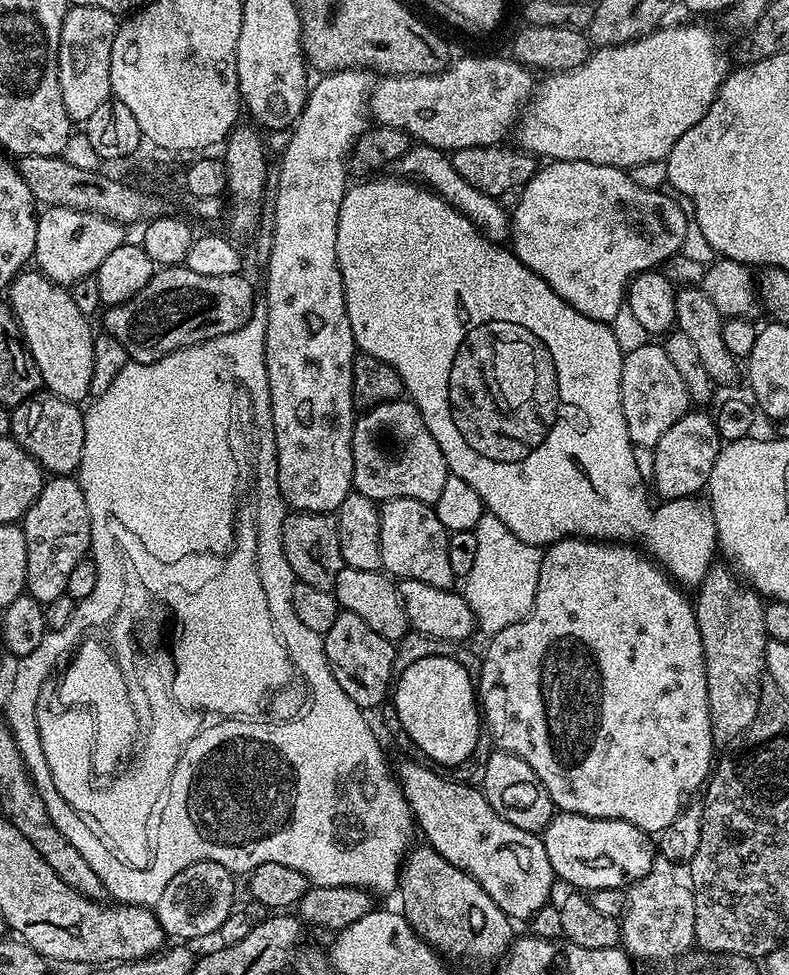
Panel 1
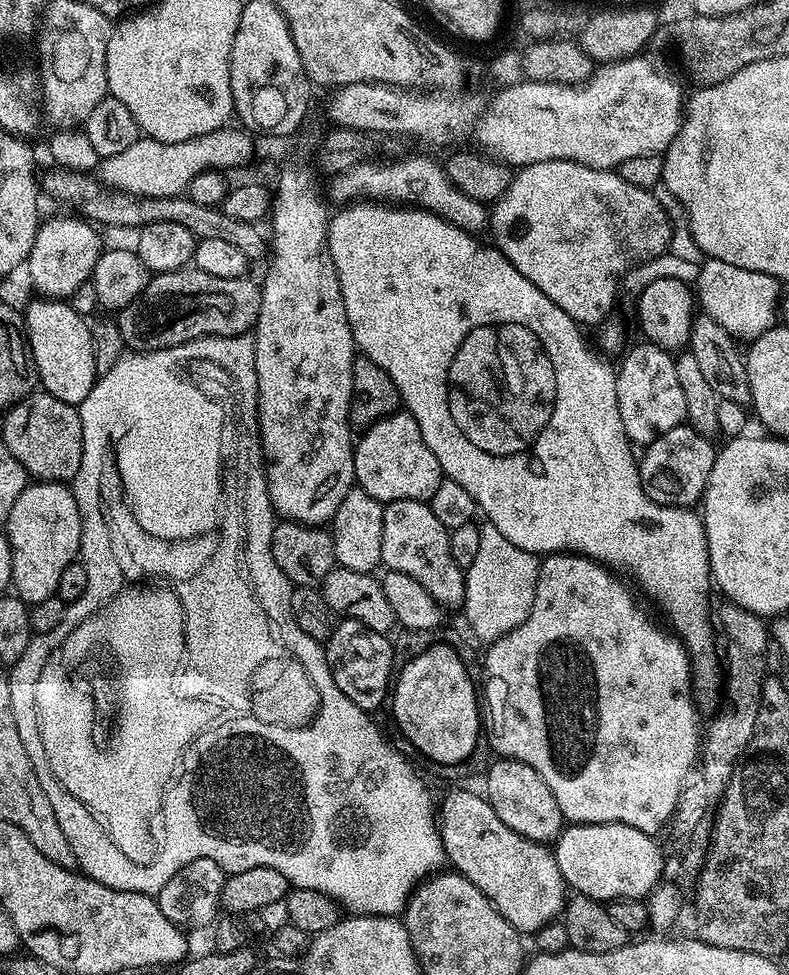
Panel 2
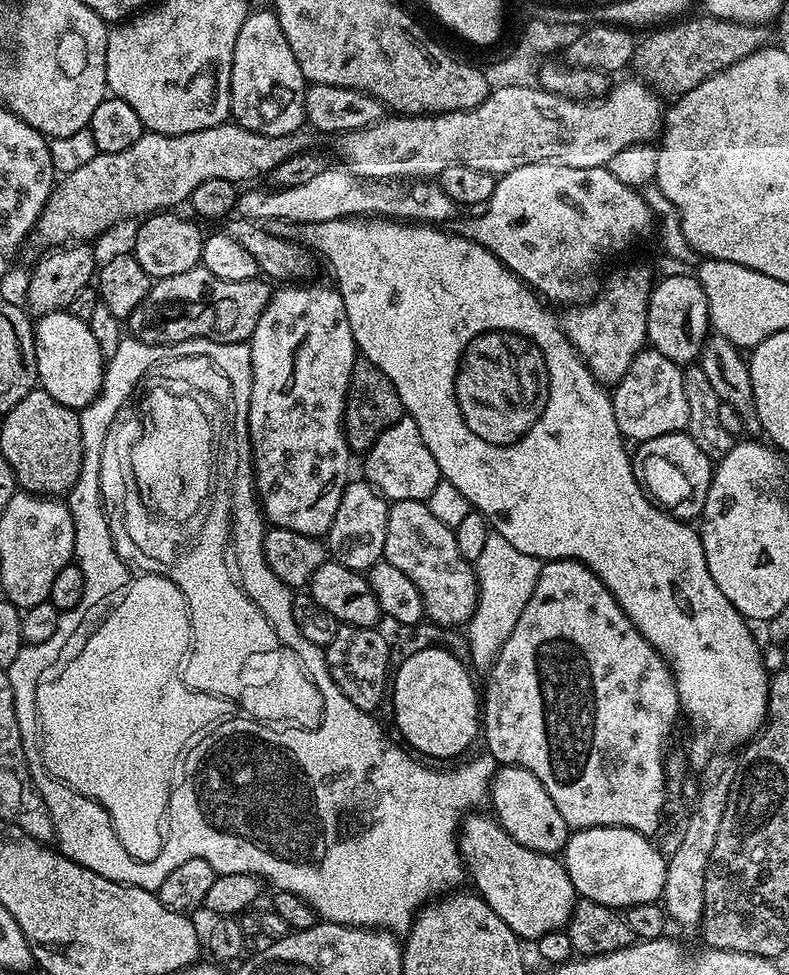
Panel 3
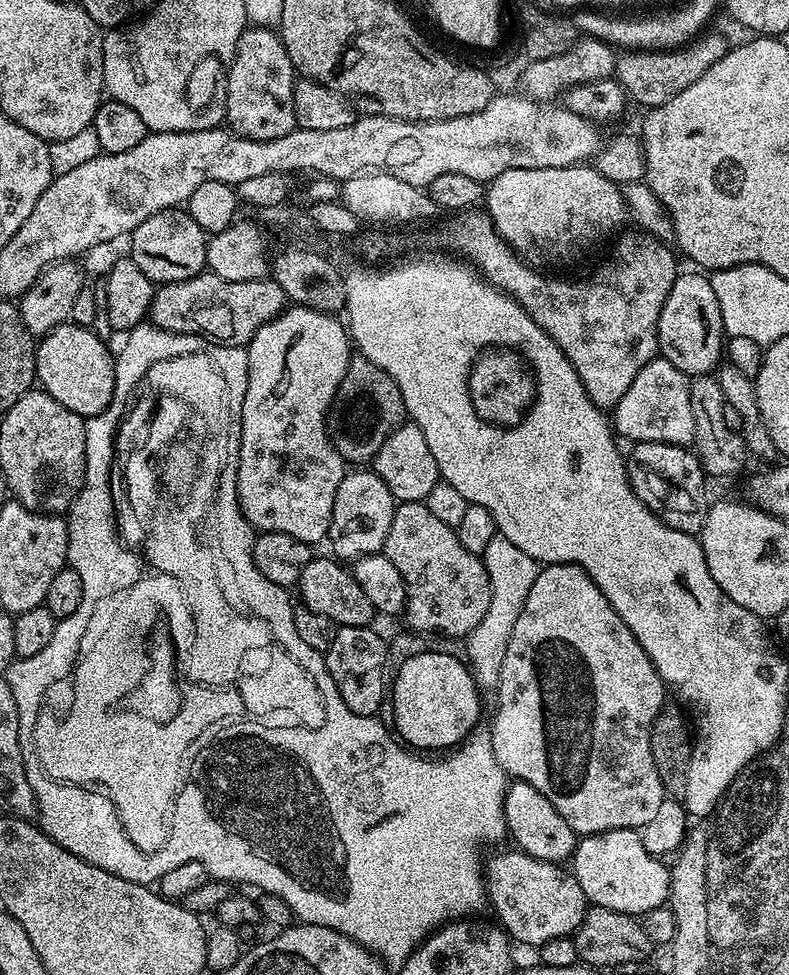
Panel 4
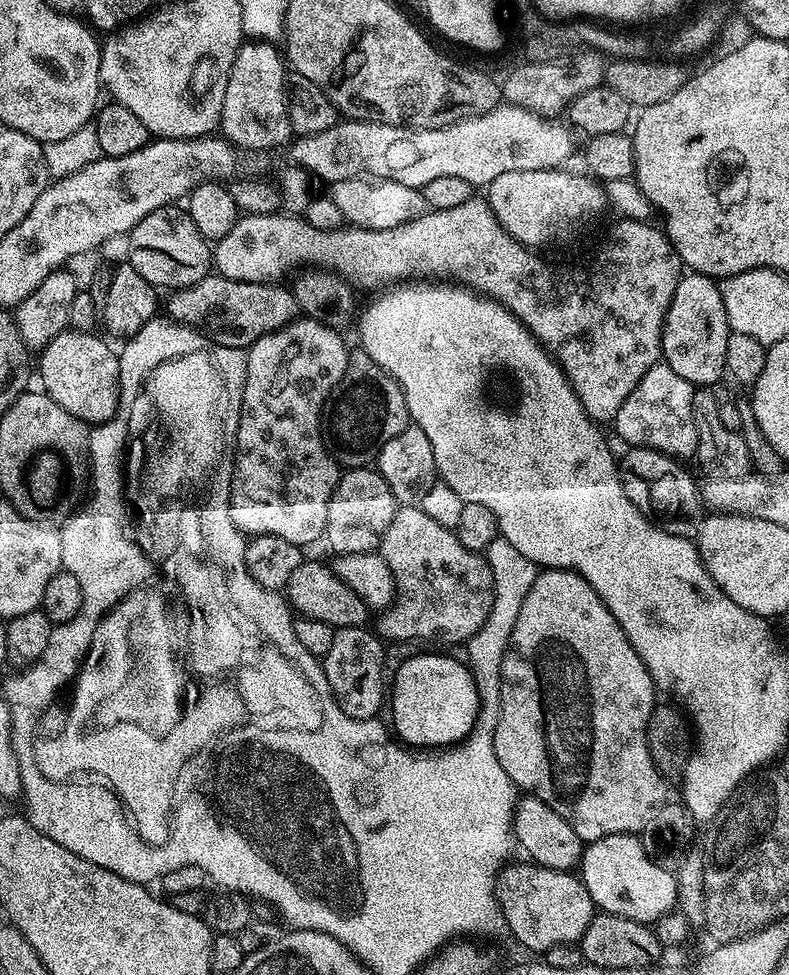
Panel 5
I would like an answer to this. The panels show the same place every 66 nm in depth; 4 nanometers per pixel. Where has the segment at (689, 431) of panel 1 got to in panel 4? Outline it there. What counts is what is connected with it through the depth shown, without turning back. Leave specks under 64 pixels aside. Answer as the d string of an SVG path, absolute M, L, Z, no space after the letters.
M636 442L626 456L628 481L636 497L666 526L696 536L702 530L710 507L704 493L706 473L695 451L666 442Z

